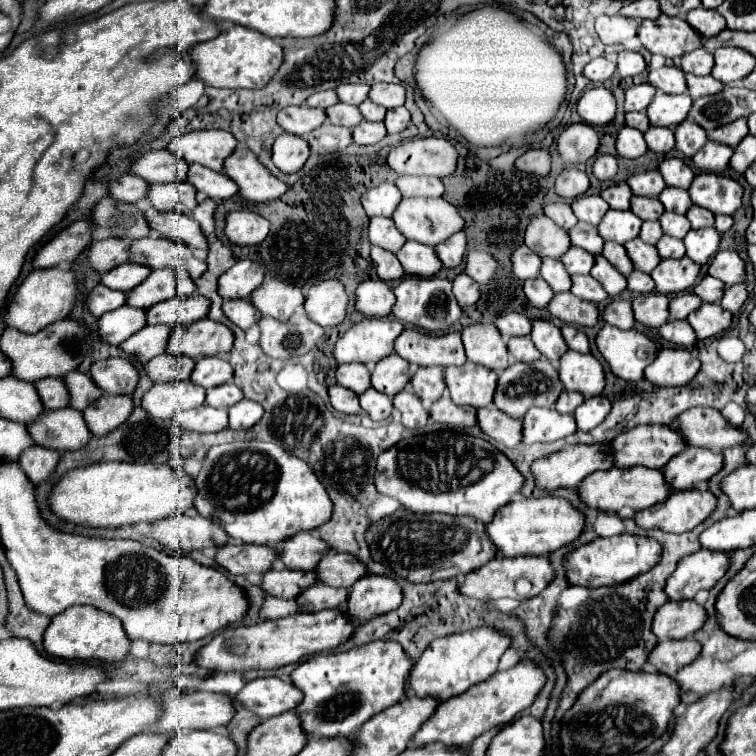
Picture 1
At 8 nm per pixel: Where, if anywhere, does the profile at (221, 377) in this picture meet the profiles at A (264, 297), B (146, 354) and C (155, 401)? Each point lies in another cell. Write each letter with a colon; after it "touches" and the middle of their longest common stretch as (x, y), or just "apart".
A: apart
B: apart
C: touches (198, 385)

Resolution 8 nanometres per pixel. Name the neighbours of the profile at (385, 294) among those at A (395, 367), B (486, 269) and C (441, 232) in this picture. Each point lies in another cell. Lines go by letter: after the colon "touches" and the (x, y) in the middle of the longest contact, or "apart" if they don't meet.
A: apart
B: apart
C: apart

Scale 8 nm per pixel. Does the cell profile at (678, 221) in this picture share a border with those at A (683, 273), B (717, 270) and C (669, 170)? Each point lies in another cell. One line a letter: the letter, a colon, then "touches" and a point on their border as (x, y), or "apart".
A: apart
B: apart
C: apart

